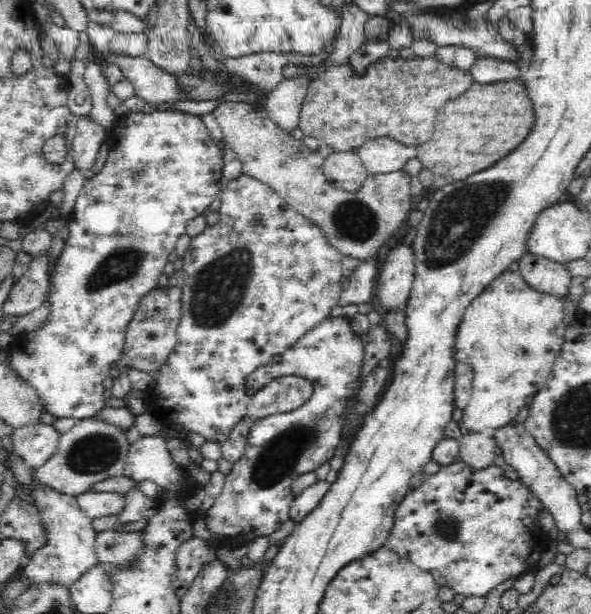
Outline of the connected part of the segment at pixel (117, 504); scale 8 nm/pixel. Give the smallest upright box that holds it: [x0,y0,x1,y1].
[74,492,125,520]

